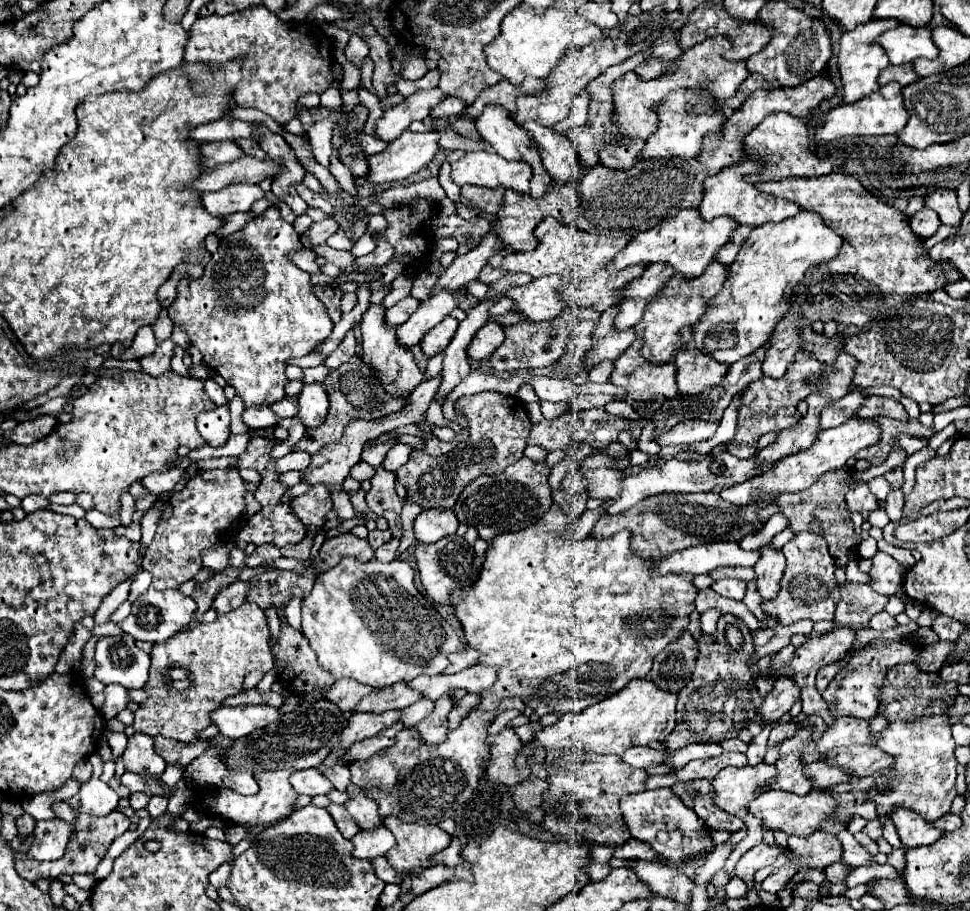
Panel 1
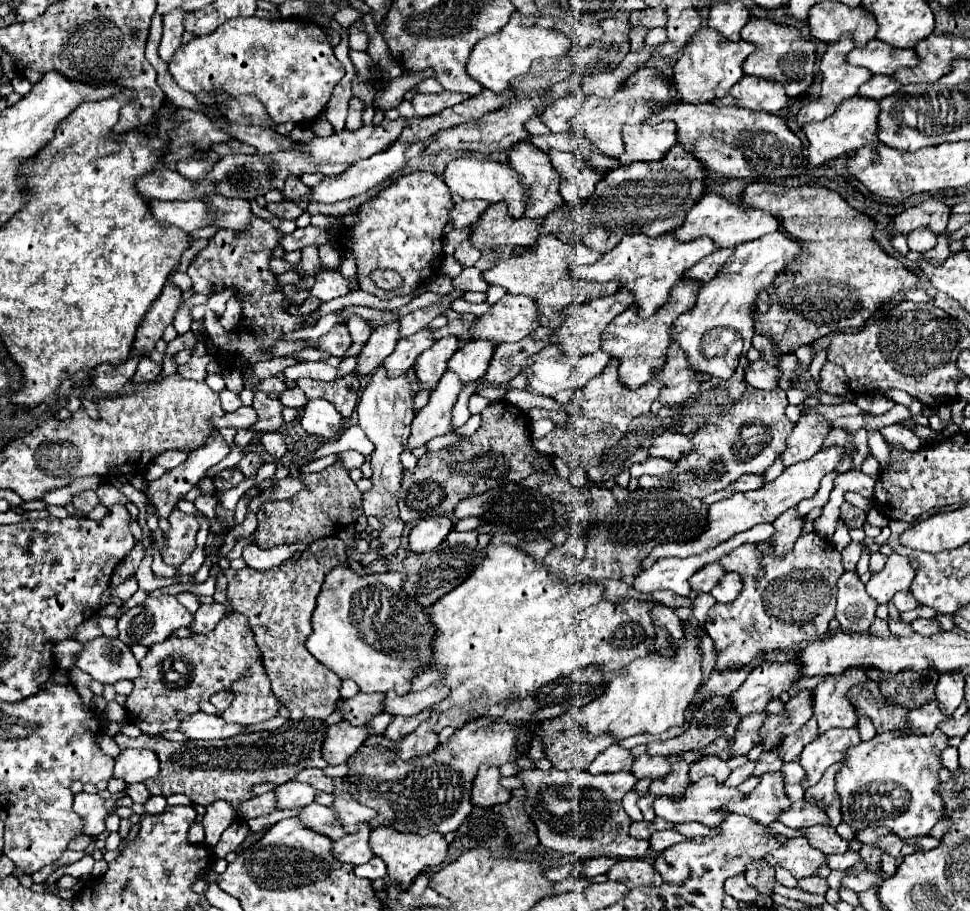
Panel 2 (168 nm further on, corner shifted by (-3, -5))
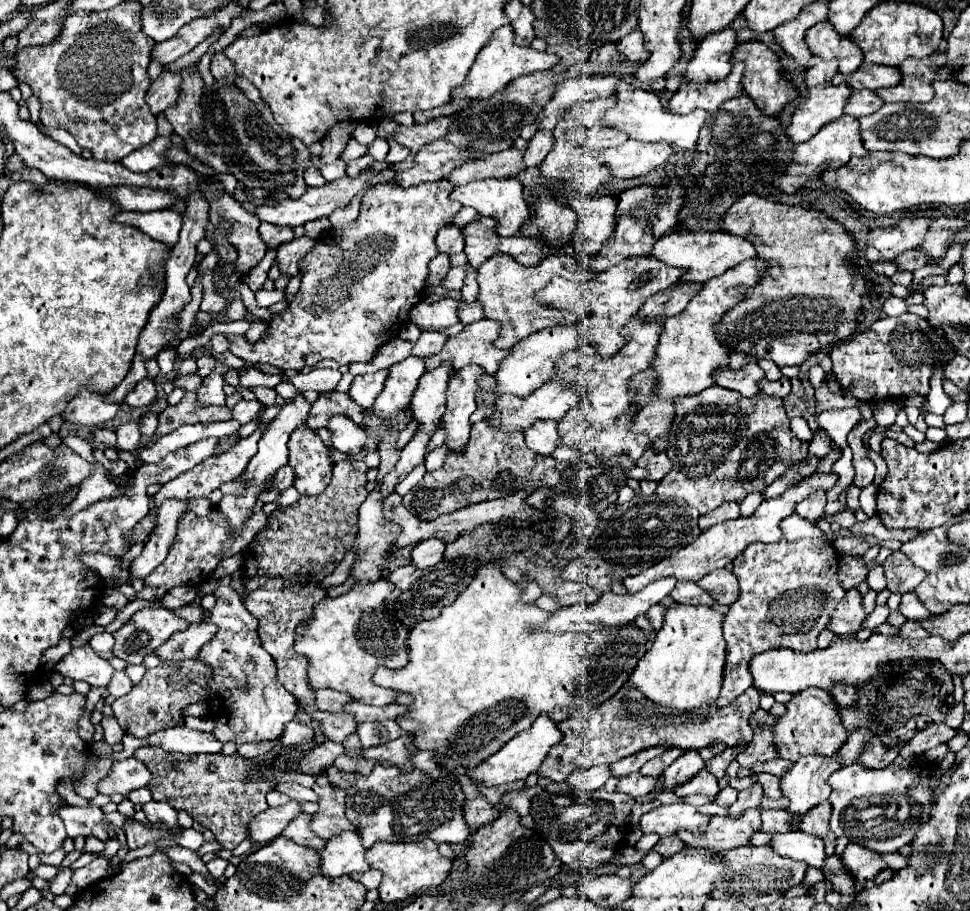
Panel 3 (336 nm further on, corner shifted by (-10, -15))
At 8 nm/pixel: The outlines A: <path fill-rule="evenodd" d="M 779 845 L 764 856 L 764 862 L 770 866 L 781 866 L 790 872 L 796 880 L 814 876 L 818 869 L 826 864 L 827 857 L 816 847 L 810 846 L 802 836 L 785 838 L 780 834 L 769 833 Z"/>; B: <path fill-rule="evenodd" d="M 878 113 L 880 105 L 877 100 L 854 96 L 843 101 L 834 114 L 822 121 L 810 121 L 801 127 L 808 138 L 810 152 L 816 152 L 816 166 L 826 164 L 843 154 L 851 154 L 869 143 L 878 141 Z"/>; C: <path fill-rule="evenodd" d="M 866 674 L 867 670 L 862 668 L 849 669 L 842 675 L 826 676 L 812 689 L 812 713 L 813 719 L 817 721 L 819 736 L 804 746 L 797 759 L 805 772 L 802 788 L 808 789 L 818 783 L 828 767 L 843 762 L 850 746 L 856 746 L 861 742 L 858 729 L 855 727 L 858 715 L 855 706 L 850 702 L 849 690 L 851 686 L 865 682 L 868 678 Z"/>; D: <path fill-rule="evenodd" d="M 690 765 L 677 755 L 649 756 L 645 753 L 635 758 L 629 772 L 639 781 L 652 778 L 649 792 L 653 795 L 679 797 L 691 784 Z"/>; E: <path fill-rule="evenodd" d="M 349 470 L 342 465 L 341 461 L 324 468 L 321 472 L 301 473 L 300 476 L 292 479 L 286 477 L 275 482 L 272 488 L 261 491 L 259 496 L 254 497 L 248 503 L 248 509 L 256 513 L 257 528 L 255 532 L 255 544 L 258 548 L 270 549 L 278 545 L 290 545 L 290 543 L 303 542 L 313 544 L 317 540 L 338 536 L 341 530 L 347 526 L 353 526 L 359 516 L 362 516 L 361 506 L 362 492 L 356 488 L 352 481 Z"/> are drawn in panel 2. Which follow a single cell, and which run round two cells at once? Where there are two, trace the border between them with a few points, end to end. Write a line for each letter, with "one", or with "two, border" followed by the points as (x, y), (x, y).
A: one
B: one
C: two, border (854, 727), (834, 727), (827, 729), (819, 735)
D: two, border (669, 757), (669, 772), (662, 777), (653, 779)
E: two, border (300, 477), (304, 484), (295, 494), (289, 498), (277, 501), (266, 501), (257, 513)

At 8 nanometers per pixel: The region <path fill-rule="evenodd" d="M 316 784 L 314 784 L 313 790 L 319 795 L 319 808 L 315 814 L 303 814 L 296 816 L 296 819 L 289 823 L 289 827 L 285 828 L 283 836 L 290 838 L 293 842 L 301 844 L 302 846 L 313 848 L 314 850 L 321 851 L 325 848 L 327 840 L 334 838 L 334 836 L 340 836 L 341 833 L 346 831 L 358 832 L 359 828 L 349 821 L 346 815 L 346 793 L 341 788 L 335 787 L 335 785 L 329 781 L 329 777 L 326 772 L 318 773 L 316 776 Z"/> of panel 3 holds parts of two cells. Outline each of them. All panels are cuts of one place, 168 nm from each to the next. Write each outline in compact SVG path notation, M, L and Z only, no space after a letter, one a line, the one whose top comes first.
M326 772L318 773L313 790L319 795L319 808L313 815L310 828L313 833L330 840L346 831L358 832L359 828L346 815L346 793L329 781Z
M301 813L300 816L296 816L296 819L292 820L292 823L289 823L289 827L285 828L282 835L297 842L297 844L321 851L325 848L327 841L313 833L313 829L310 828L312 821L313 815Z

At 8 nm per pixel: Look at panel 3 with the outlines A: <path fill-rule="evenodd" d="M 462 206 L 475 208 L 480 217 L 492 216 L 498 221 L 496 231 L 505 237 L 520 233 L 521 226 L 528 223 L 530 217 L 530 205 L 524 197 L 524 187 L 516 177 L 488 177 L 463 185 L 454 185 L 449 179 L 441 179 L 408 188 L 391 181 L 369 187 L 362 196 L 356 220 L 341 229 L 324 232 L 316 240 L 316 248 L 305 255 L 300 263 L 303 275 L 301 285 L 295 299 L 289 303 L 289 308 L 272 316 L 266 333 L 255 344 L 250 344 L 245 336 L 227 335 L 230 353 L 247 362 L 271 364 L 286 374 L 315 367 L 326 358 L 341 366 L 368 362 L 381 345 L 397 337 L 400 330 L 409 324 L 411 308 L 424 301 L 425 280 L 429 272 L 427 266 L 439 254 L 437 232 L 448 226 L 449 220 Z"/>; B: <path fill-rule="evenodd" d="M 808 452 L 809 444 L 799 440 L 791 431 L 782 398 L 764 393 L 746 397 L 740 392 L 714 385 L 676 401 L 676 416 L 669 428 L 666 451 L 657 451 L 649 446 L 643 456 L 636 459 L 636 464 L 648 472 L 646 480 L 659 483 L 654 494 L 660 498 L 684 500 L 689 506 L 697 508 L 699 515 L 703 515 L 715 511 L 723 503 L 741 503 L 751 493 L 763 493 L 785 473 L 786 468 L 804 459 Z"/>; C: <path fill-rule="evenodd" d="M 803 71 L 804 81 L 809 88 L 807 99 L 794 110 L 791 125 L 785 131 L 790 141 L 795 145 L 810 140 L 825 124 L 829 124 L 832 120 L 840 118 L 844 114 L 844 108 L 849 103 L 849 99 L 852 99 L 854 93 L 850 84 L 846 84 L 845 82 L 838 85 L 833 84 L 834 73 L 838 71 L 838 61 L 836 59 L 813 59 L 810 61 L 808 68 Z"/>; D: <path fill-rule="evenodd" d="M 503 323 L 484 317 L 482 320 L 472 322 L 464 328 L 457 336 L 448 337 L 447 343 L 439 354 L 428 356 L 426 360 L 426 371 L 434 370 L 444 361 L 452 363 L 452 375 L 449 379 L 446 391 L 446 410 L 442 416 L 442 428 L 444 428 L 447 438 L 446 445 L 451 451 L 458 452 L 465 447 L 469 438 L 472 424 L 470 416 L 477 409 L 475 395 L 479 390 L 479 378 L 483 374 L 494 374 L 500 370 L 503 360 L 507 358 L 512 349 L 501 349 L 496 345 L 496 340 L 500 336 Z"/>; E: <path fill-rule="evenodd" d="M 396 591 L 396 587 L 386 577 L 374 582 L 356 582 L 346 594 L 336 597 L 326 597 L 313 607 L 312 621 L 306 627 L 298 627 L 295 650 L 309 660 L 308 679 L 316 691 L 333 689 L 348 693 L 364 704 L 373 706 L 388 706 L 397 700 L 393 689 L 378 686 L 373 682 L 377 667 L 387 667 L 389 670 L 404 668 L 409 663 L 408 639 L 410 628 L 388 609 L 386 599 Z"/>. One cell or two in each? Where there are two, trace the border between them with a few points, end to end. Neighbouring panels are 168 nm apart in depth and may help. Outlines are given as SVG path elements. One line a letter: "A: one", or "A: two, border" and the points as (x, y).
A: two, border (454, 185), (448, 197), (462, 205)
B: two, border (666, 450), (671, 468), (659, 482)
C: one
D: two, border (453, 372), (469, 363), (476, 363), (485, 373)
E: one

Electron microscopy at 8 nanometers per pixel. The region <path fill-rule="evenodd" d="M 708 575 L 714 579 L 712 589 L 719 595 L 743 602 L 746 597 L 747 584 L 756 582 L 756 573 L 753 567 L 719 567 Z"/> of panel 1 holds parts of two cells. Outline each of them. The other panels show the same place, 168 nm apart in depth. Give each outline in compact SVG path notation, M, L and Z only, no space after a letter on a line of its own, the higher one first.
M719 567L711 571L708 575L710 575L714 581L735 579L745 581L745 583L748 584L750 584L750 582L756 582L756 573L753 567Z
M723 579L715 581L710 587L723 597L743 602L743 598L746 597L747 584L745 581Z

